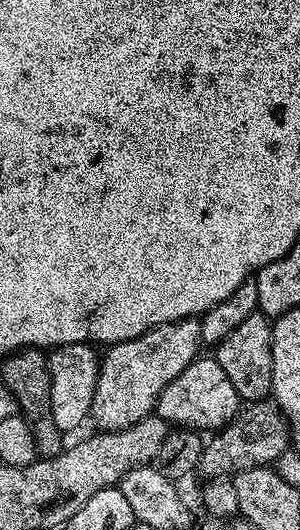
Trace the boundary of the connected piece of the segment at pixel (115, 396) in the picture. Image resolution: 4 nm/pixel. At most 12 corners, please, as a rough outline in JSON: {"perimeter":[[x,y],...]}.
{"perimeter":[[201,322],[104,350],[91,421],[130,429],[199,356]]}

